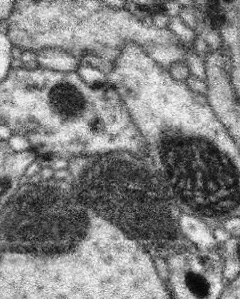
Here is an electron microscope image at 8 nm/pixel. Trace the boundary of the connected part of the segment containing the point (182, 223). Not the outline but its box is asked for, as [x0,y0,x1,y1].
[178,212,218,256]

